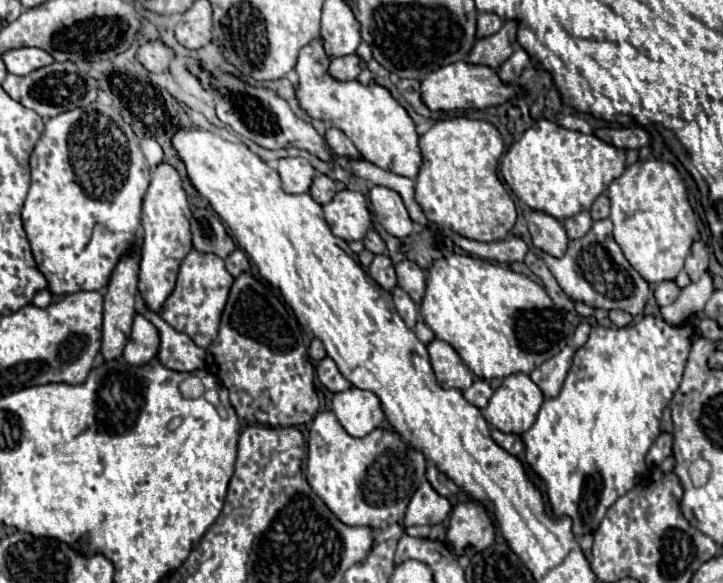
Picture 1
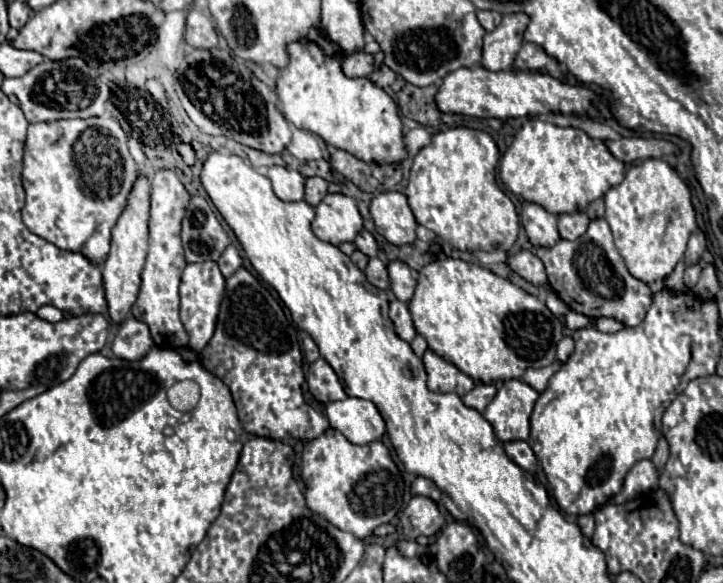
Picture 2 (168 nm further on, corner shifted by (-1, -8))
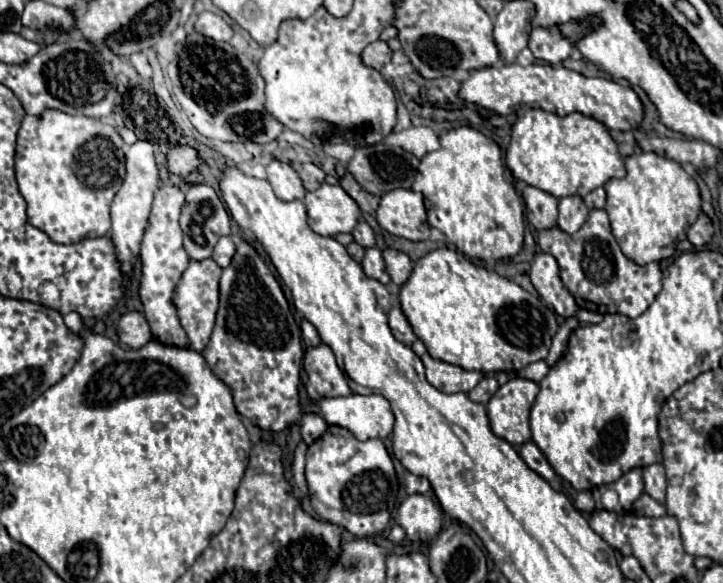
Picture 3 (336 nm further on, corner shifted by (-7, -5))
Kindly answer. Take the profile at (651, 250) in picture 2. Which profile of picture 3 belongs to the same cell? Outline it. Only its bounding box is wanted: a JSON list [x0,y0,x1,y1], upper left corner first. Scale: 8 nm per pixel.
[606,152,701,264]

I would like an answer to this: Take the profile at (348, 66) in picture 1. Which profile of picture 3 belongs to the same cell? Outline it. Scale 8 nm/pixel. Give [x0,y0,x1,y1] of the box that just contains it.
[362,40,392,70]

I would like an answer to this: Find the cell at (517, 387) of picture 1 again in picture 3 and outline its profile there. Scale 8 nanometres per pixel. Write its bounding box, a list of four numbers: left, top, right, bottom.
[486,378,538,446]

